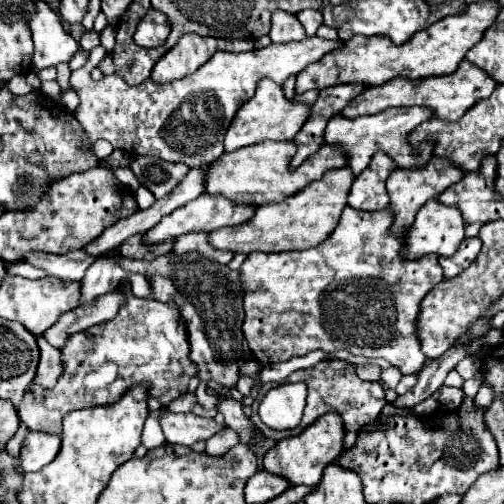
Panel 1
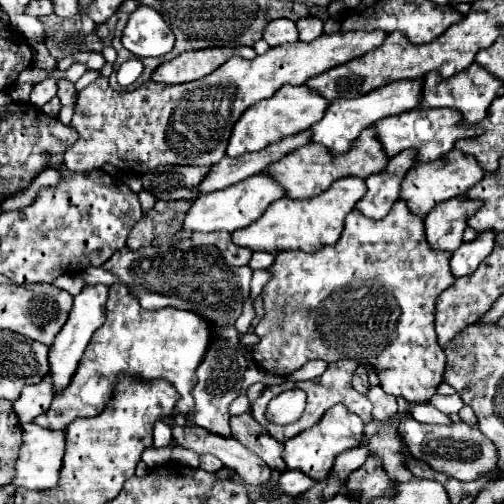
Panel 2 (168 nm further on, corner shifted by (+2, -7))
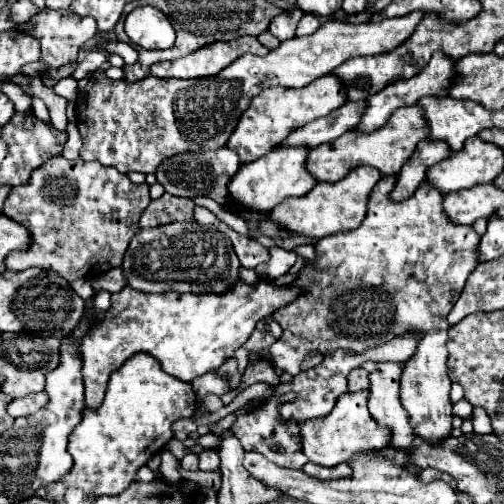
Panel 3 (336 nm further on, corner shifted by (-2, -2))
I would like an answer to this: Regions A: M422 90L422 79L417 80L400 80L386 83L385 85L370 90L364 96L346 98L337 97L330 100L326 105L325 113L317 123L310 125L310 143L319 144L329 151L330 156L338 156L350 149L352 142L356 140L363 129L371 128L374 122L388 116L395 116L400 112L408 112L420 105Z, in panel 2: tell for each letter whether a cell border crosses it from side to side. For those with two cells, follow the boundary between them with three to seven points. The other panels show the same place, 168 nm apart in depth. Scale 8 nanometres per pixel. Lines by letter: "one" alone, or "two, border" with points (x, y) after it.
A: one

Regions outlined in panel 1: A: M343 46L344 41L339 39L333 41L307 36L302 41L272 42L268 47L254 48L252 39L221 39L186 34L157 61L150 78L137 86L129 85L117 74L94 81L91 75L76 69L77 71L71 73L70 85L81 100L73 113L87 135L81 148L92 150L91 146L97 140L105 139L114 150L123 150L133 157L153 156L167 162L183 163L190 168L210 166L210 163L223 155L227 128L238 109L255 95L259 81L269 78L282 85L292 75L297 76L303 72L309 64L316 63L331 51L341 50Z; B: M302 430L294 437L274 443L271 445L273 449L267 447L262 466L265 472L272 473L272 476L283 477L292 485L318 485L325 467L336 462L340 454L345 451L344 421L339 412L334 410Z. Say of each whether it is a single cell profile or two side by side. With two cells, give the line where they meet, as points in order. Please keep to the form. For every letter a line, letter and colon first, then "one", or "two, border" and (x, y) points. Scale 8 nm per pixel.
A: two, border (254, 49), (241, 52), (218, 50), (193, 72), (171, 82), (159, 83), (150, 78)
B: one

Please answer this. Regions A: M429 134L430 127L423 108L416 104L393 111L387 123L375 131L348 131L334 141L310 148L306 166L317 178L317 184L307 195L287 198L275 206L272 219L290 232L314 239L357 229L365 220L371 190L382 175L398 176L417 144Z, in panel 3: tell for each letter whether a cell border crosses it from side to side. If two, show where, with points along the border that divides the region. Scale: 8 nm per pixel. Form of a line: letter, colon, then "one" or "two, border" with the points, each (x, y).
A: two, border (382, 174), (374, 166), (360, 165), (355, 166), (334, 182), (326, 180), (317, 182)

